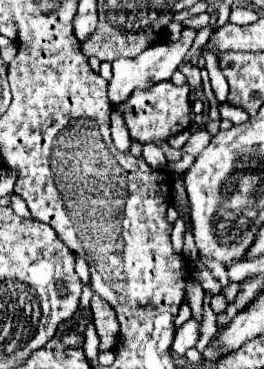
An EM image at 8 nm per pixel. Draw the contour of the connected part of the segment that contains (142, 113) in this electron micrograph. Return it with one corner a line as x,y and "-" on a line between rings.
170,80
158,82
152,86
152,90
138,90
132,92
130,98
122,104
116,106
116,110
122,114
124,124
130,132
130,138
140,142
140,144
156,144
164,152
168,162
178,162
182,158
182,150
174,150
168,144
168,138
184,132
192,124
192,106
190,106
190,88
188,84
184,86
174,86

